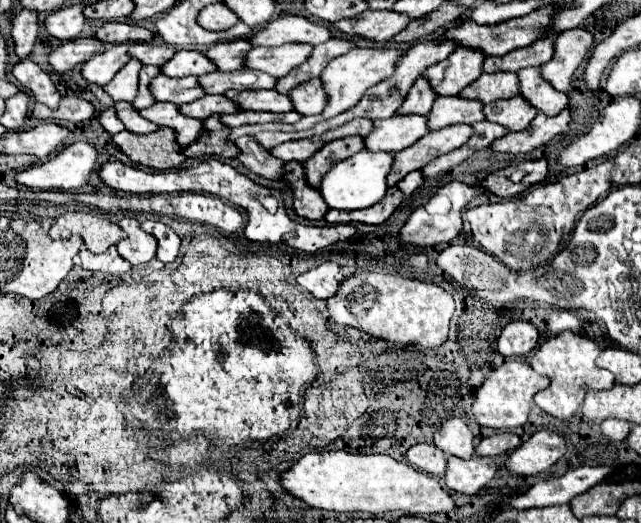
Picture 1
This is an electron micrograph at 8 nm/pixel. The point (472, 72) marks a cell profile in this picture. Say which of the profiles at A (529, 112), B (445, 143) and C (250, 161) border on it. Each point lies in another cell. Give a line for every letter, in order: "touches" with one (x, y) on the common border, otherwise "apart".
A: apart
B: apart
C: apart

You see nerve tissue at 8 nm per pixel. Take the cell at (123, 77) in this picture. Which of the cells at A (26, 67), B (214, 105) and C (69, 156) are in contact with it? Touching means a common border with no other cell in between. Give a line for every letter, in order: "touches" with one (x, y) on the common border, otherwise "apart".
A: apart
B: apart
C: apart

